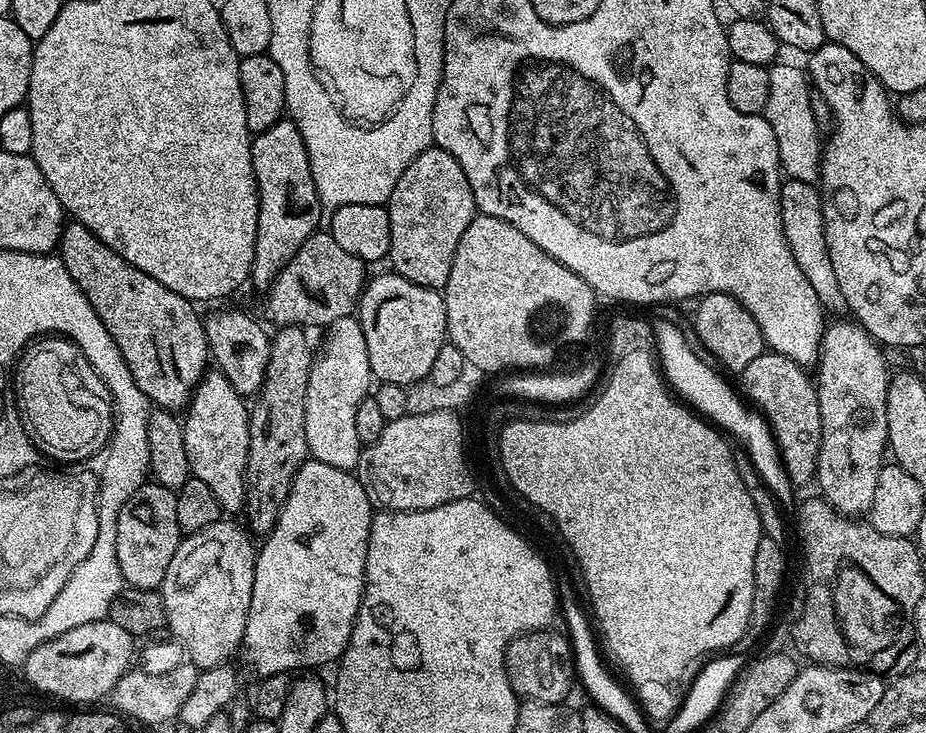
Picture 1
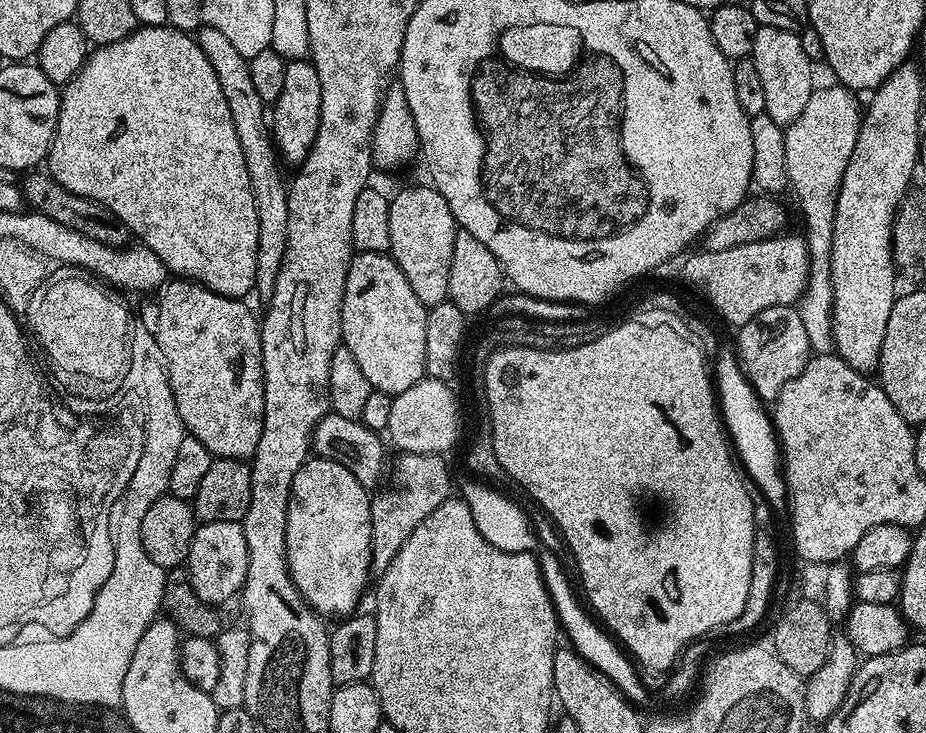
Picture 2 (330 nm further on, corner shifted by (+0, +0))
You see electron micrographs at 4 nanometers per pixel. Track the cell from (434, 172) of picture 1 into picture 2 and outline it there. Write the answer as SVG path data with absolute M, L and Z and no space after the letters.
M404 188L389 199L390 246L392 261L406 274L410 290L429 309L448 299L450 286L450 258L454 258L454 238L458 225L446 198L437 188Z

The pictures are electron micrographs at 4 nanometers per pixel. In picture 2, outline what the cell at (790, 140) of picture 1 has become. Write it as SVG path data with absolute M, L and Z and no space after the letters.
M843 86L836 88L817 87L810 94L810 102L806 102L806 110L794 118L794 122L784 130L786 138L786 174L791 191L796 191L800 199L800 208L804 211L804 220L808 229L802 232L808 246L808 282L807 288L800 297L796 309L802 326L806 329L812 352L817 355L829 355L835 344L832 332L833 286L834 278L830 278L830 250L834 242L834 210L836 209L836 194L840 190L842 174L846 174L846 166L850 162L850 154L854 154L854 142L858 142L858 130L862 115L862 104L849 89Z

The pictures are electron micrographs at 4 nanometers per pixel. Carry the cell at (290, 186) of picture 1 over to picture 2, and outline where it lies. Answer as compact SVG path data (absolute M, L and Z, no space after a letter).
M311 59L287 61L282 94L278 94L275 104L270 108L270 135L278 149L279 159L285 165L303 164L318 134L321 114L322 86L318 86L318 70L312 64Z

